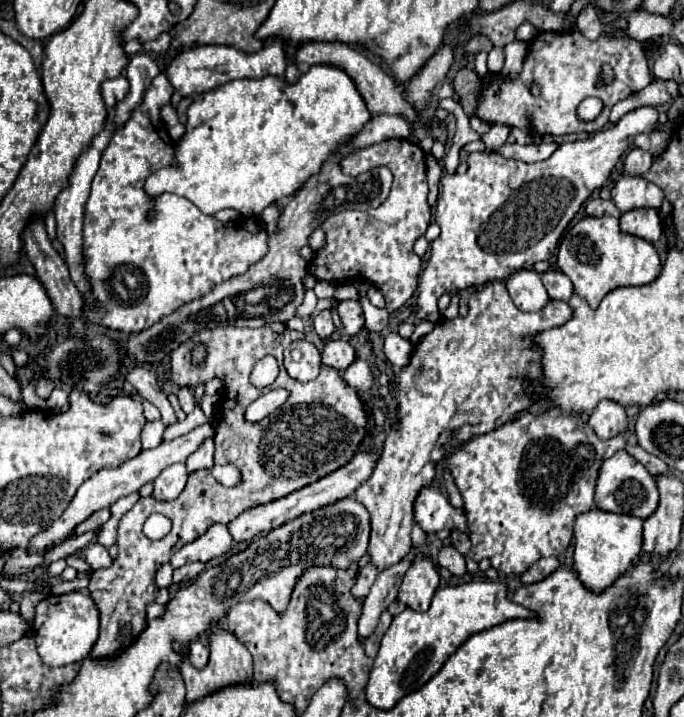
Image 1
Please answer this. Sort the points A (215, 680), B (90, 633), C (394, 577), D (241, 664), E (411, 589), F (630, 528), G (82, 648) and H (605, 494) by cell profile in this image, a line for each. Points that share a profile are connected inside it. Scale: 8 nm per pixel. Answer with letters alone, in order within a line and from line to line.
A D
B G
C
E
F
H

